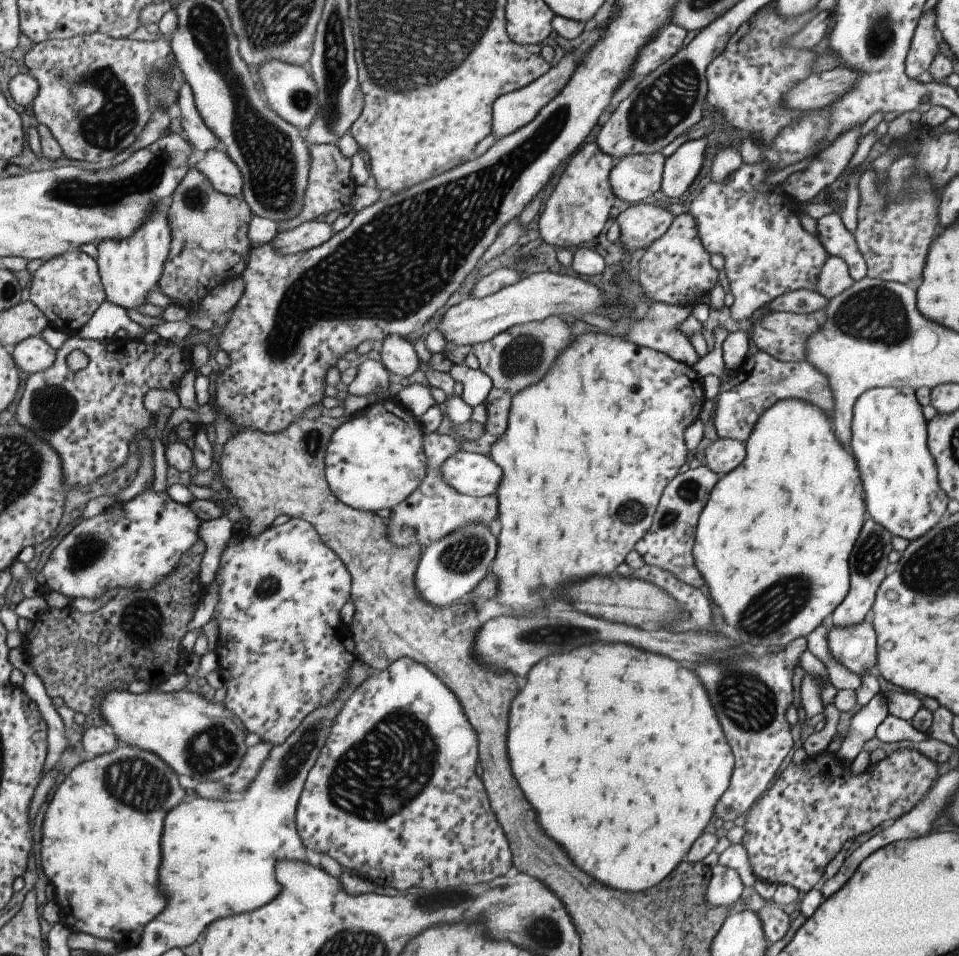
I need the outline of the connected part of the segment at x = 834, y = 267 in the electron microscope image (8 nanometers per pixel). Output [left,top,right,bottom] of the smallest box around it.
[814,255,853,298]

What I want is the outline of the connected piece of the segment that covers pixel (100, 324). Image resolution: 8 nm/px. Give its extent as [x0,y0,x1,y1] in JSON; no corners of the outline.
[75,298,150,341]

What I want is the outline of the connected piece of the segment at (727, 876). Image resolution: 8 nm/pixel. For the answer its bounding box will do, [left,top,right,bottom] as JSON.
[705,865,744,907]

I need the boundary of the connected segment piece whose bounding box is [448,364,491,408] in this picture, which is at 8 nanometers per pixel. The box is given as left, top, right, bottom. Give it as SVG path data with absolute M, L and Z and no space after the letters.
M451 365L449 376L461 383L460 398L467 406L477 406L483 404L489 389L491 388L491 379L478 369L468 369L466 366Z

